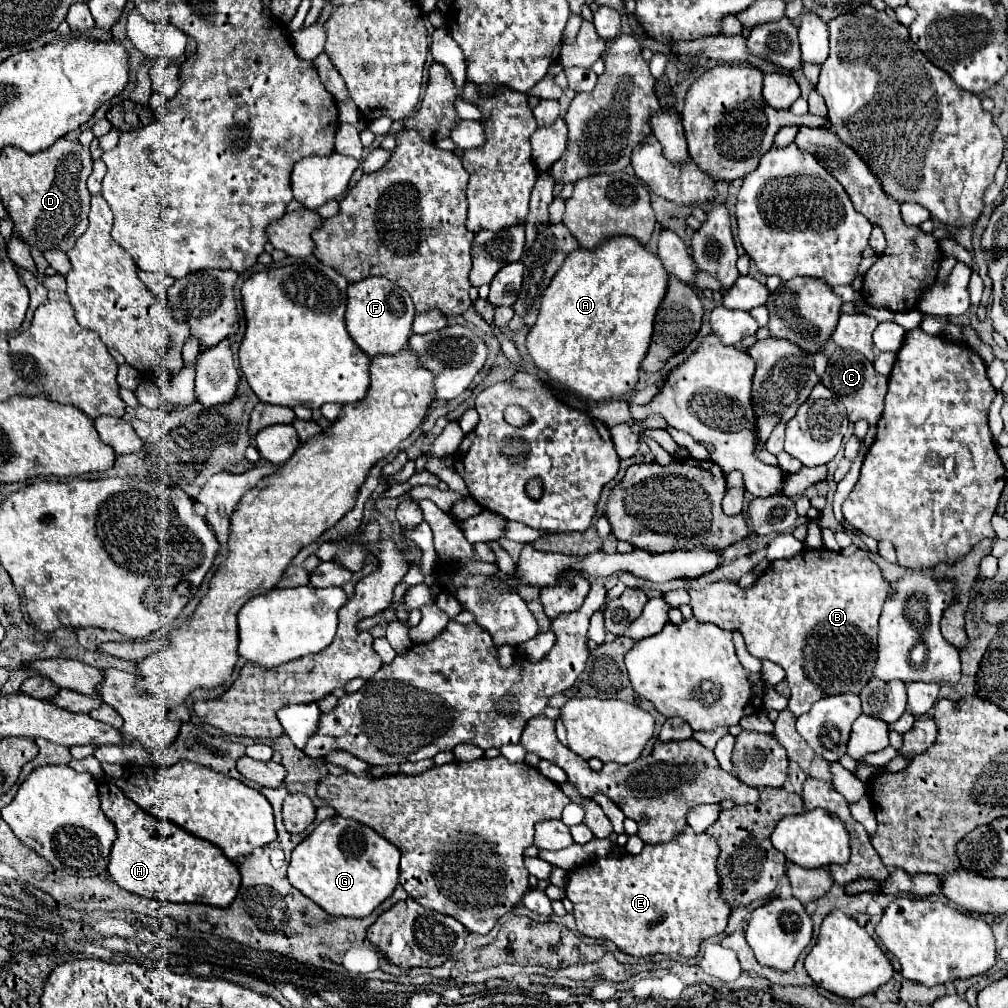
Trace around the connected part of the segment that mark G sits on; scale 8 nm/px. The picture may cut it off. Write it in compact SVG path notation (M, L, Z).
M333 816L295 846L287 880L327 914L363 918L387 900L399 884L399 850L365 824Z

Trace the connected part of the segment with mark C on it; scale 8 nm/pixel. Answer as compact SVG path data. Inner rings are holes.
M837 348L831 356L829 356L829 364L827 370L821 378L821 382L839 396L839 400L845 404L847 408L847 416L851 422L859 422L859 420L867 420L871 426L875 426L883 414L883 396L887 392L887 378L877 374L873 364L859 352L847 352Z

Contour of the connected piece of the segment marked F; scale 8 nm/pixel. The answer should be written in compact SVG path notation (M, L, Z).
M375 276L375 278L365 278L361 282L349 284L347 296L349 296L347 312L345 312L347 332L369 358L375 358L381 354L397 354L399 350L403 350L403 346L407 346L411 324L415 318L415 308L405 290L401 290L387 278Z

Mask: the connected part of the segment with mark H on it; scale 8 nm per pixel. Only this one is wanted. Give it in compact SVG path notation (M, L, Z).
M111 778L99 784L99 798L101 810L117 830L107 868L117 886L145 898L169 902L201 902L211 906L229 906L233 902L241 876L237 864L227 860L215 844L143 812Z

